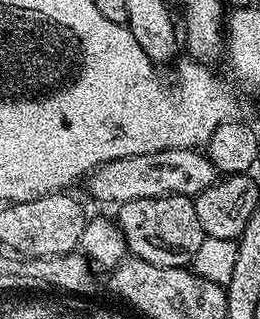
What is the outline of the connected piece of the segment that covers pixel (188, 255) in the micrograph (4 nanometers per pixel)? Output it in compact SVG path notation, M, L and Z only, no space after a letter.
M164 195L147 197L120 204L116 208L115 220L126 239L128 254L135 259L151 261L151 265L164 267L189 267L199 245L203 245L206 235L195 215L193 199L187 195Z

